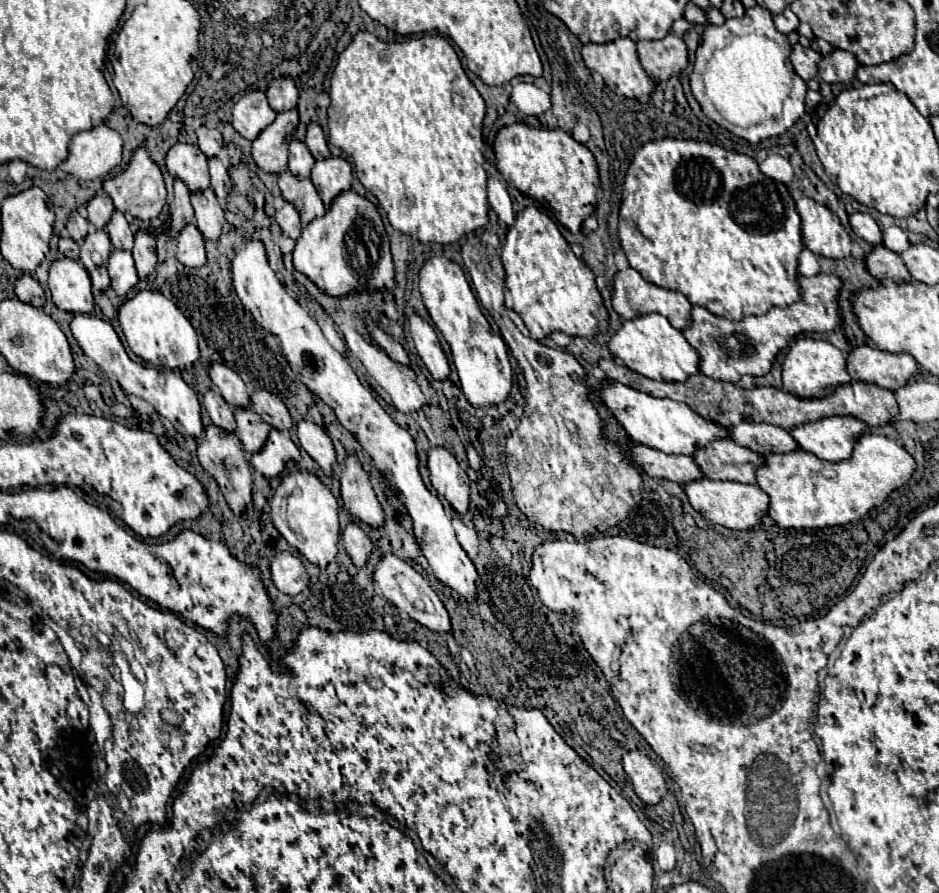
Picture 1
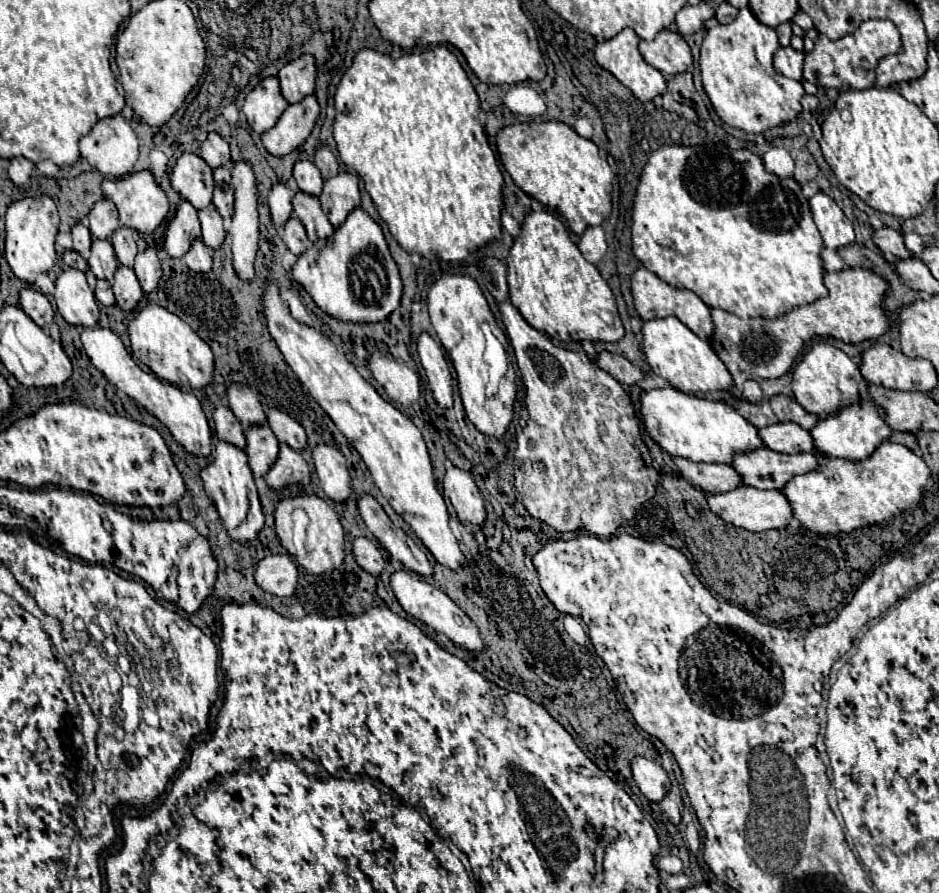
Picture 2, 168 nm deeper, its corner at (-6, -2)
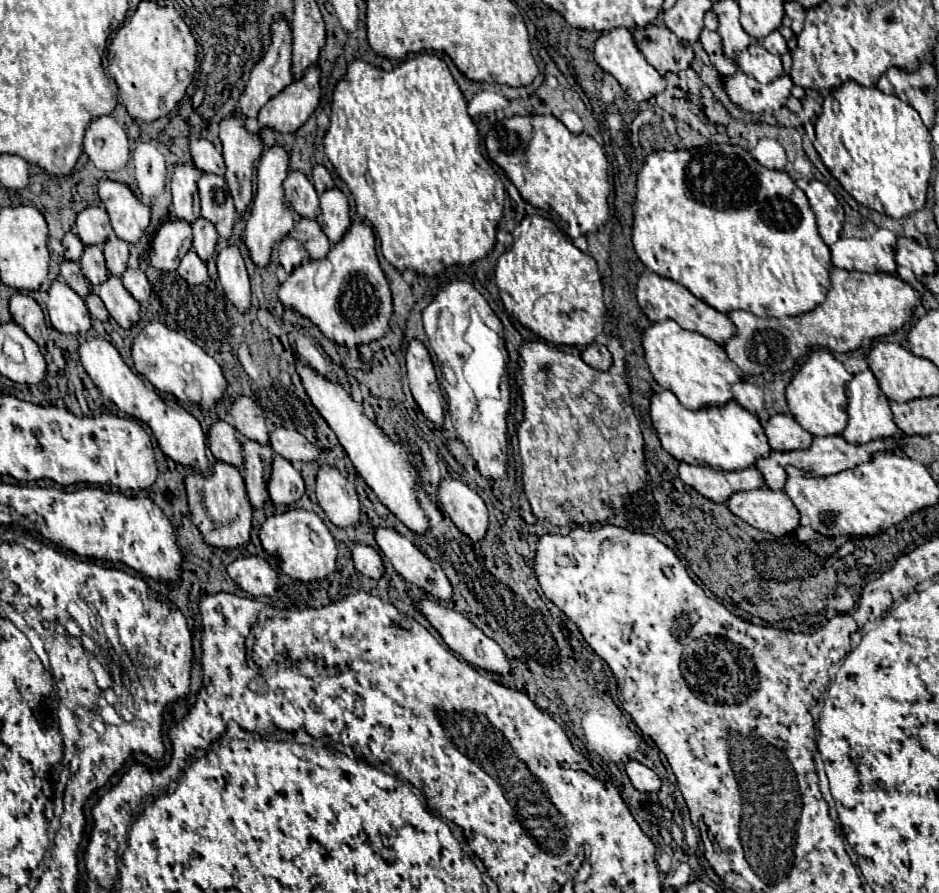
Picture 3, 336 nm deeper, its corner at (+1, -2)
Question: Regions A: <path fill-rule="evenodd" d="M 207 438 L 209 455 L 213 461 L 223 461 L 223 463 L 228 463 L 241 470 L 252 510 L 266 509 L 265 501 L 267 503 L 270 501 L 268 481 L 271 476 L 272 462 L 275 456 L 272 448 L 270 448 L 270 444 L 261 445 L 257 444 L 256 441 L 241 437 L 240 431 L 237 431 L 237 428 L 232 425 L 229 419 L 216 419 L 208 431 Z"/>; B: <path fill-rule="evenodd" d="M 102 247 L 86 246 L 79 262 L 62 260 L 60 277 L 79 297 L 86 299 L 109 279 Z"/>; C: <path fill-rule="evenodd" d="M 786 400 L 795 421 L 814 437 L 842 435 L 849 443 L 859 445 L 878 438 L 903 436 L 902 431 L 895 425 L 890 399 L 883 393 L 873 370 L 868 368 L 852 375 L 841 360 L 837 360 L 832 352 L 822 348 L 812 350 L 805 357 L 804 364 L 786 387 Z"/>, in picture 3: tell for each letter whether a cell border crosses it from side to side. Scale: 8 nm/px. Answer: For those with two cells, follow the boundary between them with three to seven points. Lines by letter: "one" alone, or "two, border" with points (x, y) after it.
A: two, border (241, 437), (243, 458), (241, 471)
B: two, border (78, 262), (82, 274), (93, 290)
C: two, border (853, 375), (846, 388), (847, 422), (842, 434)

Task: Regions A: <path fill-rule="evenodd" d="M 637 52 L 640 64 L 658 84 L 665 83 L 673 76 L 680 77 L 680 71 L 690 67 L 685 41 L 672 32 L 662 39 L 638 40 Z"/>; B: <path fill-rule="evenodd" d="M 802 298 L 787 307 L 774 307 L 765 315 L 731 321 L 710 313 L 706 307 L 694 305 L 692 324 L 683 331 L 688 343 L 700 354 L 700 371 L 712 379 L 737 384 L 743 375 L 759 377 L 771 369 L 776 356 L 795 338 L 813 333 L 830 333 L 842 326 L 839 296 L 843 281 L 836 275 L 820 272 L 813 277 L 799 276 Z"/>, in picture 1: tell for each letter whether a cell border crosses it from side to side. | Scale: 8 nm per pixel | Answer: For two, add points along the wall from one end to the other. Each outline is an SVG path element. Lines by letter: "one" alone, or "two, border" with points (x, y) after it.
A: one
B: one

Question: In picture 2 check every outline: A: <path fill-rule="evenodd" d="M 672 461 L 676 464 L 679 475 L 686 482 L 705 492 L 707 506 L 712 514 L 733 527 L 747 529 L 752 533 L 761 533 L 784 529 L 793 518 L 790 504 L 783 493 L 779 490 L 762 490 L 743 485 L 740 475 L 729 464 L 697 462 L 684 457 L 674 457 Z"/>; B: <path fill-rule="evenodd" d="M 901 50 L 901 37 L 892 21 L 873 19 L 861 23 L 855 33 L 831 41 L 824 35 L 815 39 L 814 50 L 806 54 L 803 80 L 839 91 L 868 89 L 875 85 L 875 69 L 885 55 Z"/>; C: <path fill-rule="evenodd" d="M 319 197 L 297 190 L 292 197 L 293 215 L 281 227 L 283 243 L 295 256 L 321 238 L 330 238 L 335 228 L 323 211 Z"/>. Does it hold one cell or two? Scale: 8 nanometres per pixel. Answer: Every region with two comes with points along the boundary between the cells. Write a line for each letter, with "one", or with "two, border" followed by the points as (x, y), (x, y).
A: two, border (742, 485), (740, 484), (725, 492), (705, 492)
B: one
C: two, border (293, 213), (305, 229), (306, 236), (311, 243)

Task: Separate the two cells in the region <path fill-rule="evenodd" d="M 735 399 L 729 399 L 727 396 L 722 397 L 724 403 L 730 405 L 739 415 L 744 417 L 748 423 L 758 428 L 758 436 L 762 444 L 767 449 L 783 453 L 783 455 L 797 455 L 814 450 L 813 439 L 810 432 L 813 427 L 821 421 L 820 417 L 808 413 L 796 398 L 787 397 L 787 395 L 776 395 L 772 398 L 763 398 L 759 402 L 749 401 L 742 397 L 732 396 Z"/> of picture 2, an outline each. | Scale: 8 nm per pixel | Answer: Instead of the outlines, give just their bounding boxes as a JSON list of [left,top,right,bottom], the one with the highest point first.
[[722,395,821,431],[758,421,814,455]]

